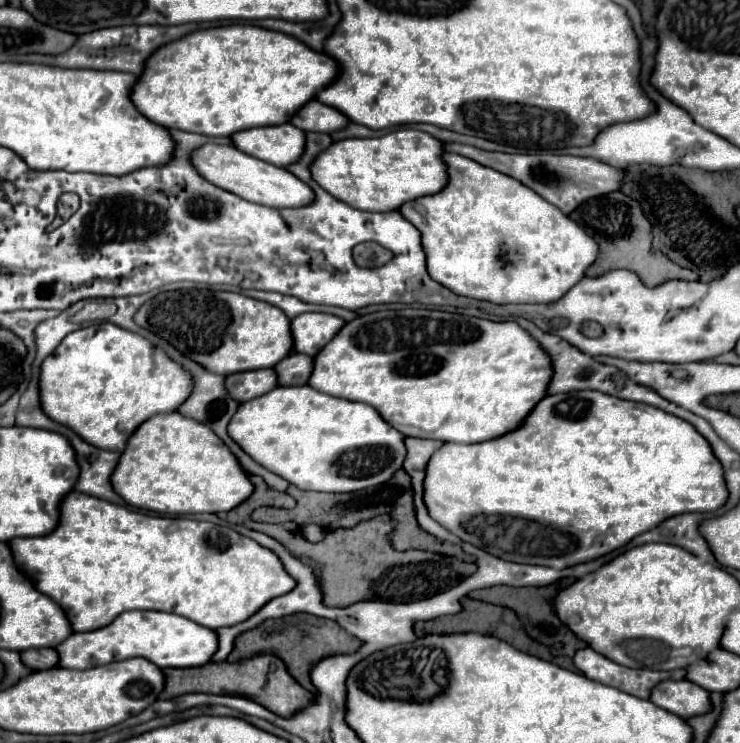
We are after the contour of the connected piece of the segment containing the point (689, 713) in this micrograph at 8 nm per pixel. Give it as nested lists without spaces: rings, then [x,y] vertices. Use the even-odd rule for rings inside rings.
[[[683,679],[683,681],[663,681],[659,683],[651,697],[657,707],[663,707],[669,713],[679,715],[681,719],[691,719],[711,711],[709,691]]]

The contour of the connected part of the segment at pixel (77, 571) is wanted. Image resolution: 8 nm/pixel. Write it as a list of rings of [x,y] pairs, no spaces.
[[[71,491],[63,503],[61,503],[61,523],[57,525],[57,529],[45,537],[19,537],[13,539],[9,543],[11,551],[13,551],[13,559],[15,563],[31,577],[33,585],[49,595],[55,603],[59,603],[63,607],[63,611],[67,613],[73,631],[95,631],[101,629],[105,625],[109,625],[117,615],[121,615],[123,611],[133,611],[133,609],[153,609],[153,611],[167,611],[167,613],[177,613],[183,615],[203,627],[209,629],[221,629],[221,627],[231,627],[237,625],[245,619],[249,619],[249,615],[255,615],[257,609],[261,609],[269,599],[275,599],[277,595],[285,595],[285,591],[293,591],[293,577],[285,571],[285,567],[281,567],[277,555],[273,555],[273,551],[267,551],[263,547],[259,547],[259,543],[253,543],[253,539],[239,535],[237,531],[229,529],[229,527],[219,527],[207,521],[195,521],[195,519],[183,519],[183,517],[153,517],[153,515],[145,515],[133,509],[127,509],[123,505],[115,505],[109,503],[105,499],[93,499],[91,495],[79,493],[79,491]]]

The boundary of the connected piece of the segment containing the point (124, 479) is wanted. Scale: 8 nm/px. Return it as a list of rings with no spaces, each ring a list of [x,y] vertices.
[[[181,413],[157,415],[145,421],[137,433],[131,435],[127,447],[117,463],[117,469],[111,475],[113,489],[133,507],[157,511],[165,515],[193,515],[193,513],[225,513],[243,503],[253,493],[253,483],[239,463],[239,459],[231,453],[231,449],[213,435],[213,429],[205,423],[197,423],[195,419],[185,419]]]

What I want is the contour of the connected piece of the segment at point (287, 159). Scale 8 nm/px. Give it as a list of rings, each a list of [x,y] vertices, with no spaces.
[[[291,123],[257,127],[233,135],[233,143],[243,153],[249,153],[261,161],[277,167],[289,167],[297,163],[305,149],[305,133]]]

